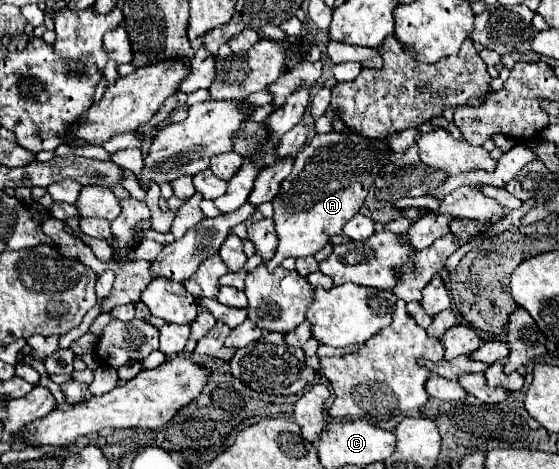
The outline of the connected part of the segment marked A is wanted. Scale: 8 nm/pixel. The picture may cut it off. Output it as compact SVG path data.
M324 133L314 135L308 145L304 145L302 151L296 153L296 163L292 173L282 181L278 195L274 201L274 223L279 240L276 257L266 261L269 271L273 271L286 257L308 257L322 251L326 245L330 245L330 237L342 233L344 225L362 209L362 203L372 187L372 177L382 173L384 165L388 163L392 149L386 141L380 139L368 139L360 137L356 133Z

